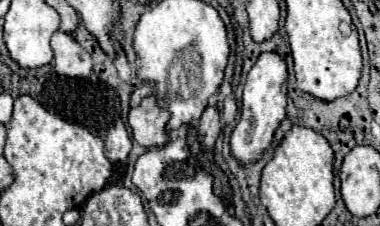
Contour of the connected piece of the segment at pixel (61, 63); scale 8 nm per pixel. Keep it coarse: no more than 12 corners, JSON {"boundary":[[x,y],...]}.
{"boundary":[[72,34],[52,36],[54,70],[88,78],[92,56]]}

